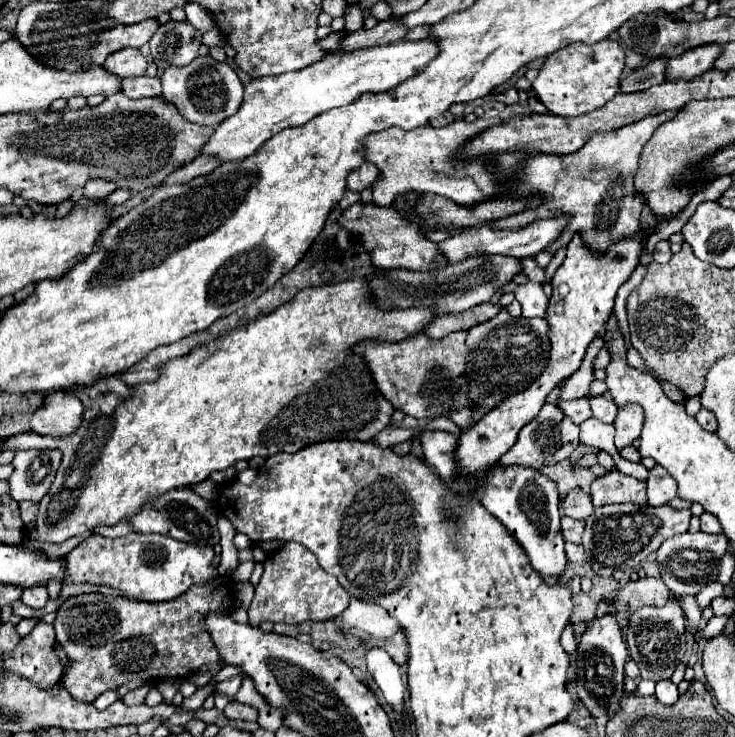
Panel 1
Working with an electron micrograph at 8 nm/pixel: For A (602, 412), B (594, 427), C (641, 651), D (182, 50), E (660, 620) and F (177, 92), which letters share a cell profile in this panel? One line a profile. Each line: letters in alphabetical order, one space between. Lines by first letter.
A
B
C E
D
F

